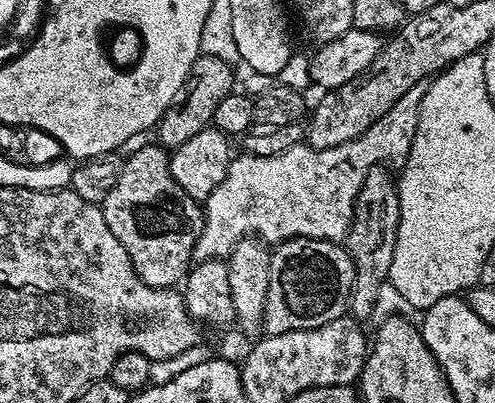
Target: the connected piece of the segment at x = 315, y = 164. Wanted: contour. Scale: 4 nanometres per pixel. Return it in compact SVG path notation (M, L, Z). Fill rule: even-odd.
M421 82L413 85L405 97L400 97L397 105L385 113L361 137L353 141L345 141L345 145L333 145L333 149L313 149L306 145L290 147L285 153L277 153L273 157L257 157L239 153L234 156L226 170L226 177L213 189L213 193L204 200L204 217L202 231L192 251L196 262L209 259L227 258L237 241L248 237L262 239L268 245L284 243L286 239L324 239L338 243L346 240L347 231L351 228L355 202L359 196L361 185L365 177L375 167L386 164L387 158L406 160L413 145L413 137L417 133L417 121L421 101L427 92L427 83Z

